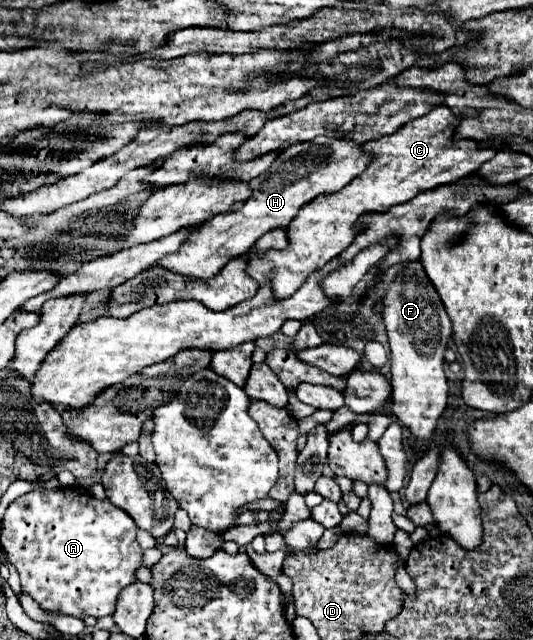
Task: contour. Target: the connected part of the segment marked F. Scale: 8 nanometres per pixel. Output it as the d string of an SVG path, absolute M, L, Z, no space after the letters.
M409 260L395 276L391 288L383 298L383 324L391 346L391 386L393 386L393 414L399 424L409 428L419 440L417 450L427 446L437 418L447 406L447 378L445 378L445 350L453 338L453 324L435 290L421 260Z

